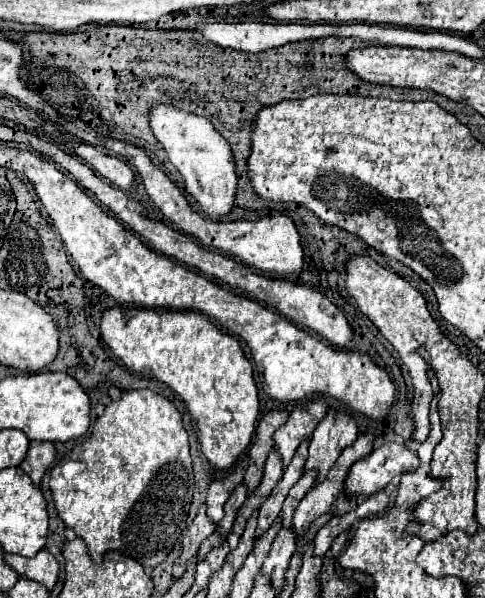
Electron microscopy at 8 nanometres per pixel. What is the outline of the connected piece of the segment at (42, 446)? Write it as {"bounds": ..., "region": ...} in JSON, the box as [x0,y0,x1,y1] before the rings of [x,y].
{"bounds":[20,442,56,486],"region":[[[30,442],[28,446],[28,454],[24,458],[24,462],[20,464],[20,468],[30,476],[30,480],[38,486],[44,472],[48,468],[52,468],[56,460],[56,450],[52,442]]]}

